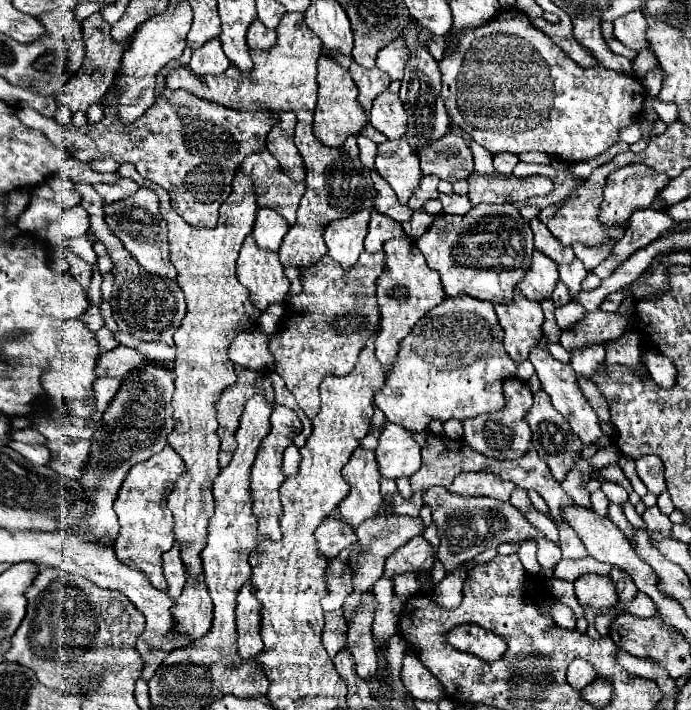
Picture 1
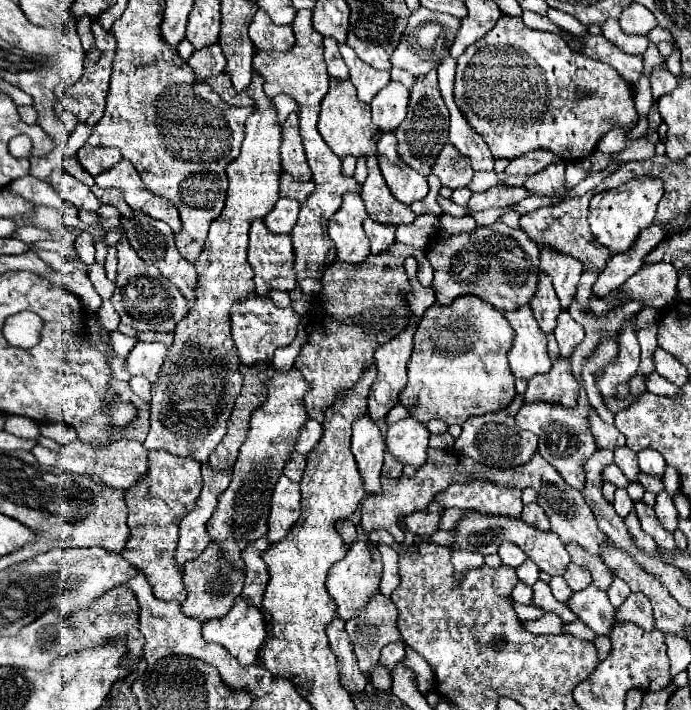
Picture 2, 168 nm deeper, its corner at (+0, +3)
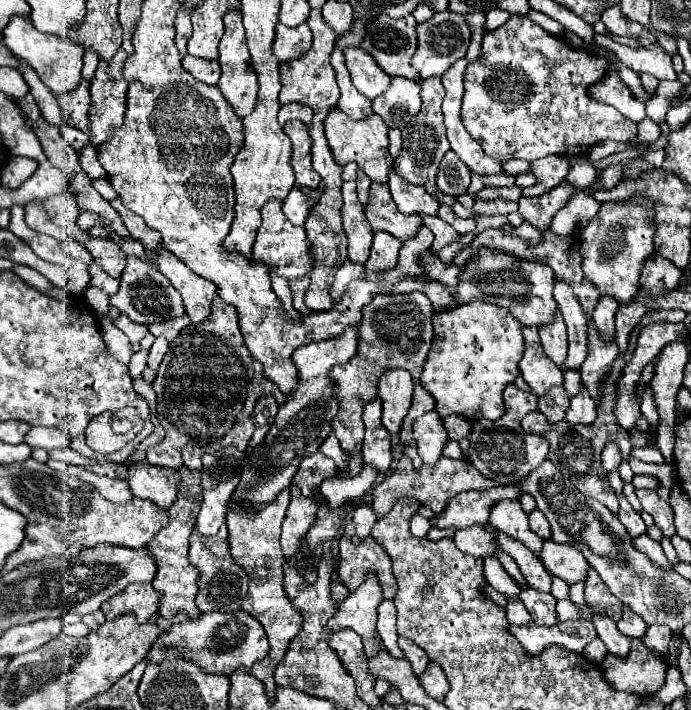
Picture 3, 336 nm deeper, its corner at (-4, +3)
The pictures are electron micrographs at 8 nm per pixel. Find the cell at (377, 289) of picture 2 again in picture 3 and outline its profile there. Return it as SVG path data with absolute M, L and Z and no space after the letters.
M411 292L411 294L403 294L403 296L375 294L371 304L363 306L363 318L359 322L357 354L349 362L337 364L329 372L329 376L335 384L337 398L339 398L339 412L335 416L335 420L331 420L331 428L333 428L335 436L339 438L341 448L345 452L351 452L351 448L361 450L361 440L363 440L361 414L363 414L365 404L369 404L375 398L377 380L381 378L383 368L387 368L387 366L407 368L415 380L413 408L407 412L405 420L401 424L401 434L399 434L403 448L415 444L413 432L411 432L413 420L435 408L435 400L419 384L421 368L425 364L429 346L431 346L431 338L433 338L431 318L433 318L433 306L431 306L431 300L423 292Z

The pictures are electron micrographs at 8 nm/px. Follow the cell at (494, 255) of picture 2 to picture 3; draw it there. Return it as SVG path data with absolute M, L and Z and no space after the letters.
M479 248L479 252L465 264L463 272L459 274L455 302L465 304L471 300L483 300L507 308L525 326L543 326L553 320L557 310L553 298L553 278L555 276L547 264L535 264L535 260L515 260L515 256L507 256L503 252L493 254L485 248Z

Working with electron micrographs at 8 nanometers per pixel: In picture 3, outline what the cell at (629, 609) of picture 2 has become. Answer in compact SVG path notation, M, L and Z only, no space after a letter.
M653 624L647 628L647 634L643 636L643 642L649 642L649 646L653 646L653 650L657 650L661 656L667 658L669 654L669 640L671 640L671 630L667 626L661 624Z

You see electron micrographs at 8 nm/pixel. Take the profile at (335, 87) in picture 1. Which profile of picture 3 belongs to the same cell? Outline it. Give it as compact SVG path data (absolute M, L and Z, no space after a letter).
M337 106L325 118L325 136L327 136L327 142L329 142L329 148L333 152L335 162L339 162L343 166L343 164L353 160L375 182L385 182L389 170L393 168L393 158L387 150L387 146L389 146L387 130L389 128L385 126L385 122L377 114L371 114L371 116L361 118L361 120L351 120L347 114L339 112Z

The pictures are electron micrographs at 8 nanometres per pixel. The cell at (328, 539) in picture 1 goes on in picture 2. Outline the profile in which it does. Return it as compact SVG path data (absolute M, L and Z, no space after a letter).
M343 520L343 522L339 522L339 534L341 534L345 546L351 546L355 542L357 528L355 528L355 524L351 520Z

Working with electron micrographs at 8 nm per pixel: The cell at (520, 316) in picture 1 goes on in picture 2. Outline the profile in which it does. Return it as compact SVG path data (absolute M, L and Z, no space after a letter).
M519 308L519 312L505 312L507 322L515 330L515 344L509 352L509 364L515 378L531 380L537 374L551 370L547 356L547 338L539 332L531 308Z

